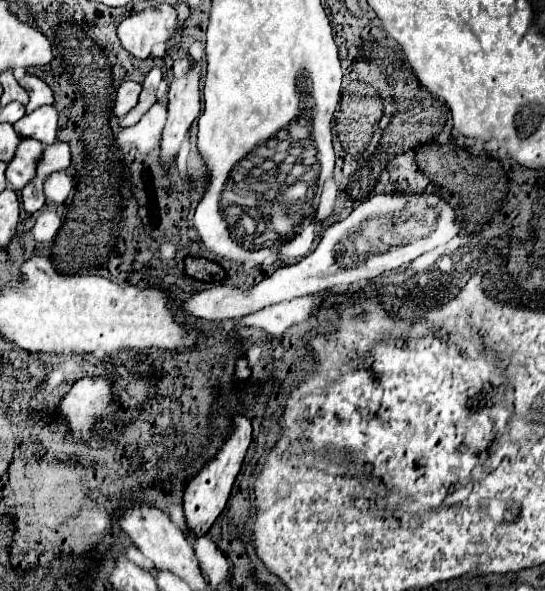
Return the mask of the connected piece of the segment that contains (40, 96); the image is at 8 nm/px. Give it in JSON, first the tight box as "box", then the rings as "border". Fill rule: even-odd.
{"box":[19,74,53,112],"border":[[[27,74],[19,80],[19,84],[21,84],[21,88],[25,88],[29,92],[29,98],[31,98],[29,104],[25,106],[27,112],[33,112],[45,104],[53,104],[53,92],[41,78]]]}

